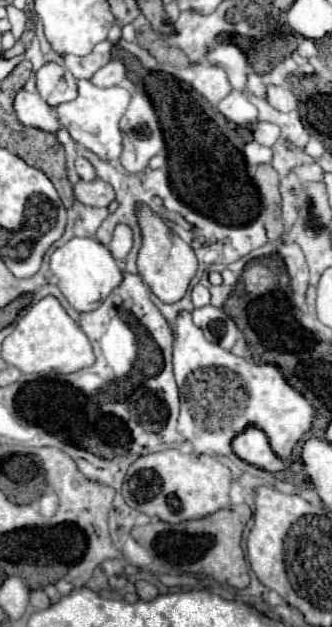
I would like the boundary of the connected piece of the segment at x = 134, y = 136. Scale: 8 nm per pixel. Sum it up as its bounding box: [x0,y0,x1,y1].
[120,92,166,172]

